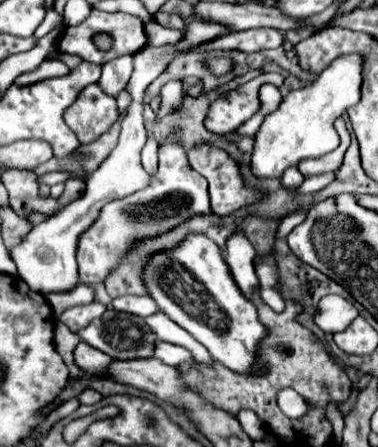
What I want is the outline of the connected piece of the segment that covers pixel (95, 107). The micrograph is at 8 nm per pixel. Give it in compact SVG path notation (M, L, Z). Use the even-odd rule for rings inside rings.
M89 85L65 111L65 123L75 131L81 143L95 141L117 121L115 99L105 95L99 85Z

